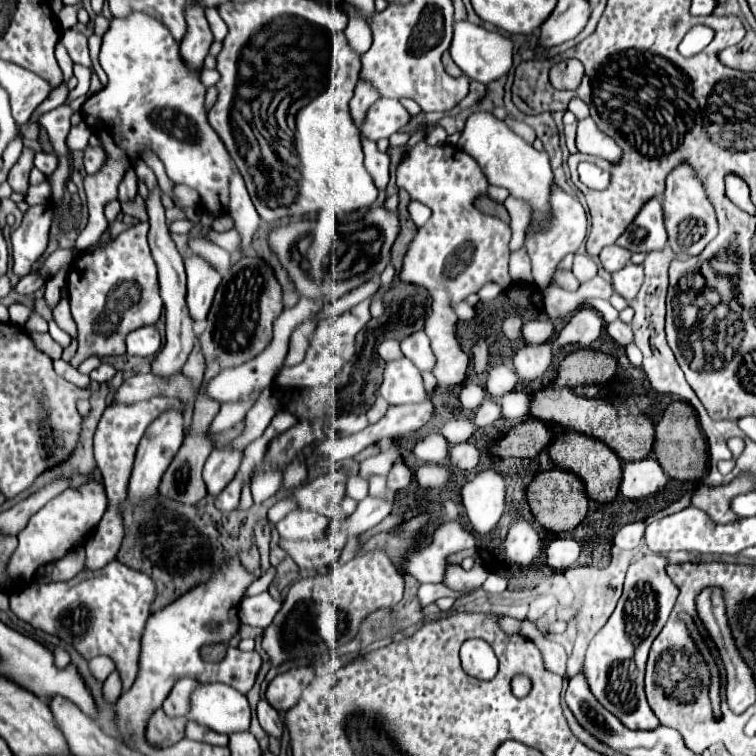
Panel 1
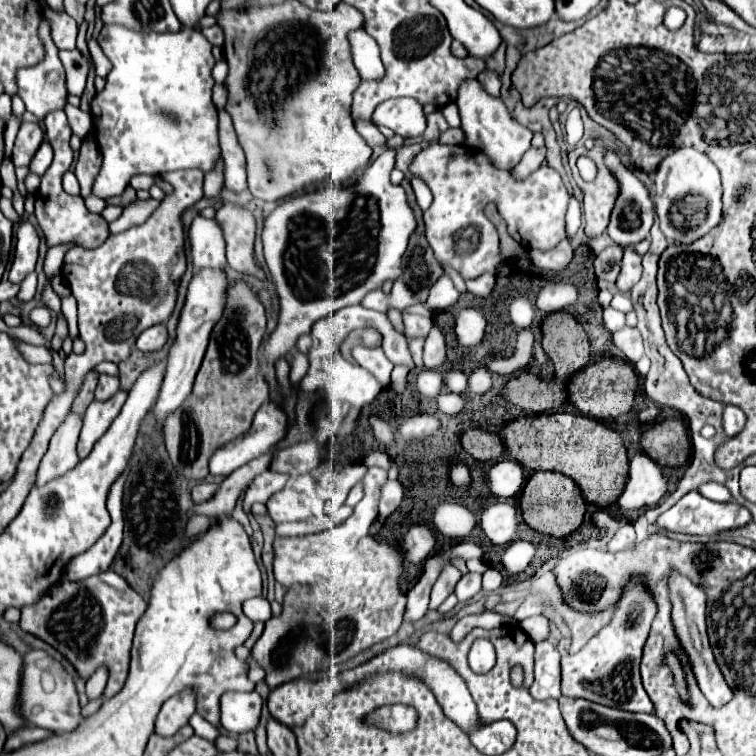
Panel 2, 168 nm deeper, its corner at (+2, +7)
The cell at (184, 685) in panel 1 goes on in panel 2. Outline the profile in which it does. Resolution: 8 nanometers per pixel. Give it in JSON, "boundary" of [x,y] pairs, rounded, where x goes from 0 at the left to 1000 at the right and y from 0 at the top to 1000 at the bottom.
{"boundary":[[[254,909],[238,914],[235,919],[225,922],[206,951],[206,970],[212,972],[230,972],[241,959],[249,956],[251,946],[259,940],[259,914]]]}

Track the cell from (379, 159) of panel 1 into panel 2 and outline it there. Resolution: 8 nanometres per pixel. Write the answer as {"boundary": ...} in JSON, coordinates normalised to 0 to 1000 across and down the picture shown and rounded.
{"boundary":[[[468,157],[468,168],[489,194],[505,194],[511,189],[511,181],[500,173],[500,168],[495,163],[479,160],[479,157]]]}

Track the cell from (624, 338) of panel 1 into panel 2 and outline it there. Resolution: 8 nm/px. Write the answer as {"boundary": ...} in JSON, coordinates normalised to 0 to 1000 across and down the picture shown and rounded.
{"boundary":[[[825,433],[820,438],[812,438],[810,440],[810,448],[812,448],[812,456],[831,472],[831,478],[844,478],[849,470],[852,470],[852,462],[849,462],[849,448],[847,448],[847,440],[844,435],[839,433]]]}

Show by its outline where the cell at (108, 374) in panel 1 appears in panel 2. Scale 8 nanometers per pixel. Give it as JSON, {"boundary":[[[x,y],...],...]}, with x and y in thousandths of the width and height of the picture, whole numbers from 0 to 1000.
{"boundary":[[[135,493],[132,501],[130,501],[130,512],[127,512],[127,528],[130,530],[138,530],[138,528],[148,525],[156,517],[156,512],[159,512],[159,507],[156,507],[156,499],[153,496]]]}

